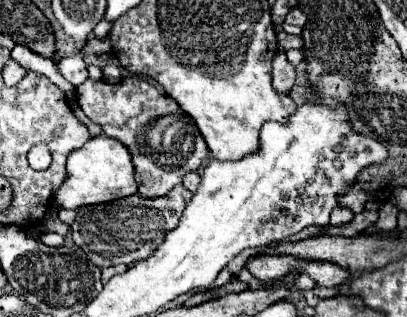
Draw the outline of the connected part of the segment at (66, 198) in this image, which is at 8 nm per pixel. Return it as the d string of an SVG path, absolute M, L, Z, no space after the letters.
M100 134L96 138L90 138L80 150L68 154L66 180L56 190L52 200L60 208L76 210L90 204L126 198L132 194L136 194L136 180L134 180L134 166L132 166L132 158L128 156L128 150L118 140Z

